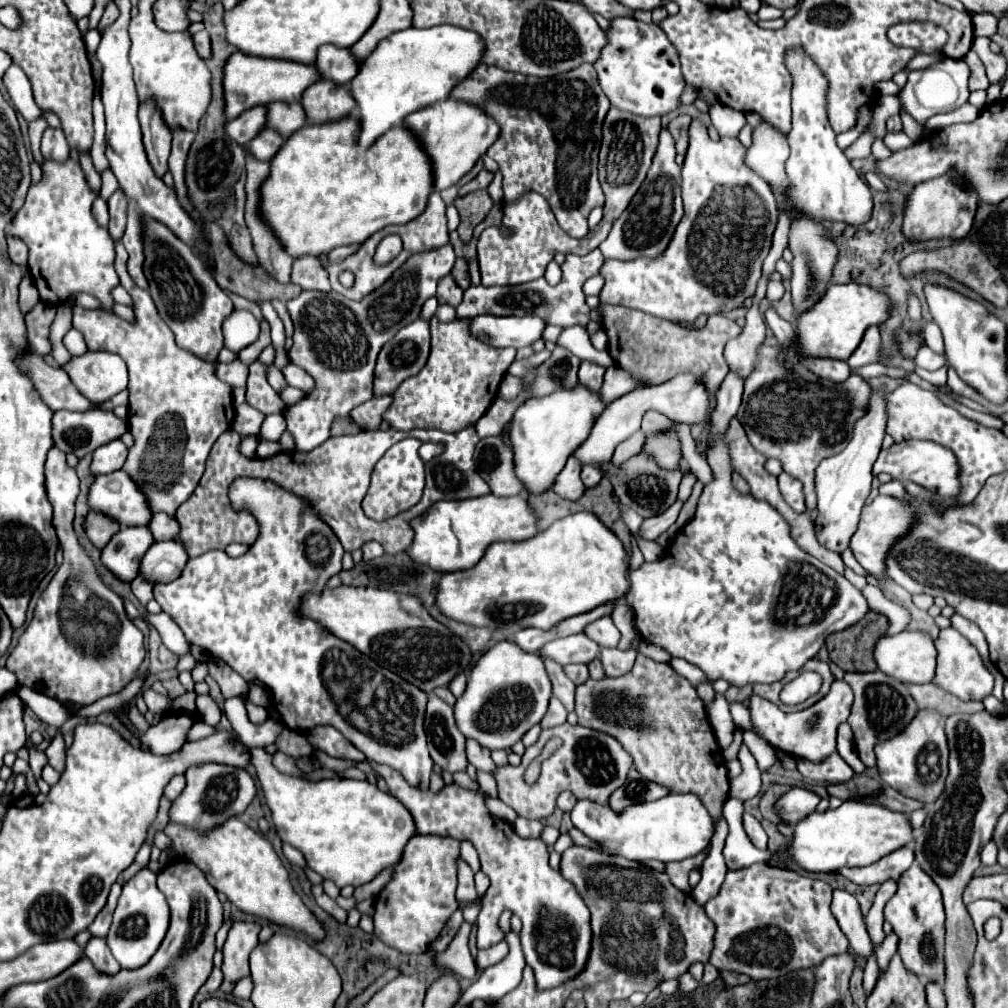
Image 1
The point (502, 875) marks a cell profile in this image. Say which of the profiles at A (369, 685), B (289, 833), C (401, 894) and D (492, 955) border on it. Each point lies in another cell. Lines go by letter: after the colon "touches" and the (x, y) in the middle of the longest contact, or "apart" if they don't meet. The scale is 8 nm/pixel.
A: touches (366, 755)
B: touches (406, 808)
C: touches (440, 836)
D: touches (490, 945)

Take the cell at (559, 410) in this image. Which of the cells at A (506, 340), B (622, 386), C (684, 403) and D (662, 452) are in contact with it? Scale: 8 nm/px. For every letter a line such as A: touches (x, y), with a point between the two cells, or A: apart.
A: apart
B: touches (602, 399)
C: touches (591, 430)
D: apart

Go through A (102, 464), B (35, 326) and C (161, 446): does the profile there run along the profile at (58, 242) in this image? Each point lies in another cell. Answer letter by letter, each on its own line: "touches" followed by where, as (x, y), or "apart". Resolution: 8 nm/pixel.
A: apart
B: touches (47, 302)
C: touches (114, 265)

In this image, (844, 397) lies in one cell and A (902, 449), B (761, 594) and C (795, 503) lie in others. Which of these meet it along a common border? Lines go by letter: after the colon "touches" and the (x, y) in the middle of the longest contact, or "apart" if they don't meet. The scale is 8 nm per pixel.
A: apart
B: touches (741, 398)
C: touches (802, 488)

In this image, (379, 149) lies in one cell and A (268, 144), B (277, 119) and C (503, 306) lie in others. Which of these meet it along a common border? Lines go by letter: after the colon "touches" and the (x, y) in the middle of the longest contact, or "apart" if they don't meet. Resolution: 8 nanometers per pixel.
A: touches (278, 151)
B: touches (296, 131)
C: apart

